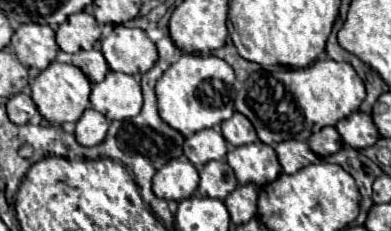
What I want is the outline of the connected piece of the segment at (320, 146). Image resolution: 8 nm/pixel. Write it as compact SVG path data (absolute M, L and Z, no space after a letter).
M326 126L320 132L312 134L310 140L308 140L308 144L310 144L312 152L316 152L322 158L326 158L326 156L330 156L330 154L334 154L334 152L338 152L342 148L342 138L336 132L336 128Z

